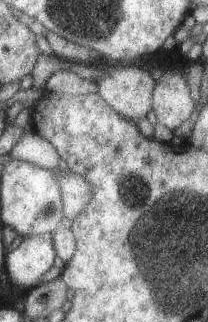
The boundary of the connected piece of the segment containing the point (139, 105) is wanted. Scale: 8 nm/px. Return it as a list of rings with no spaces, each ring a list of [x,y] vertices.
[[[112,64],[97,84],[99,94],[126,119],[137,122],[152,111],[155,81],[136,66]]]

